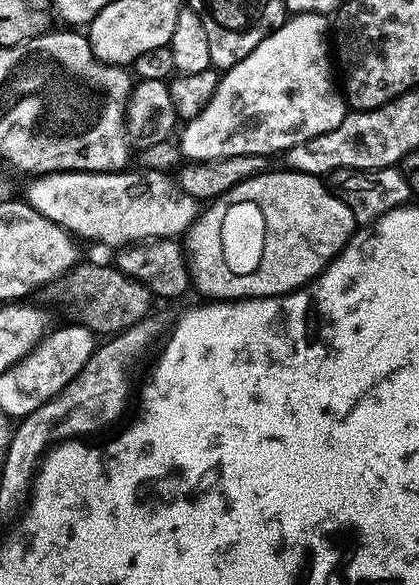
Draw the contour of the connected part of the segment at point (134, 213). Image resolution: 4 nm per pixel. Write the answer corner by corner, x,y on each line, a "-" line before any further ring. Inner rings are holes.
62,169
49,174
34,174
23,195
35,213
55,221
78,240
90,239
112,249
150,240
176,240
184,236
199,214
198,200
183,193
172,174
152,169
133,171
72,171

